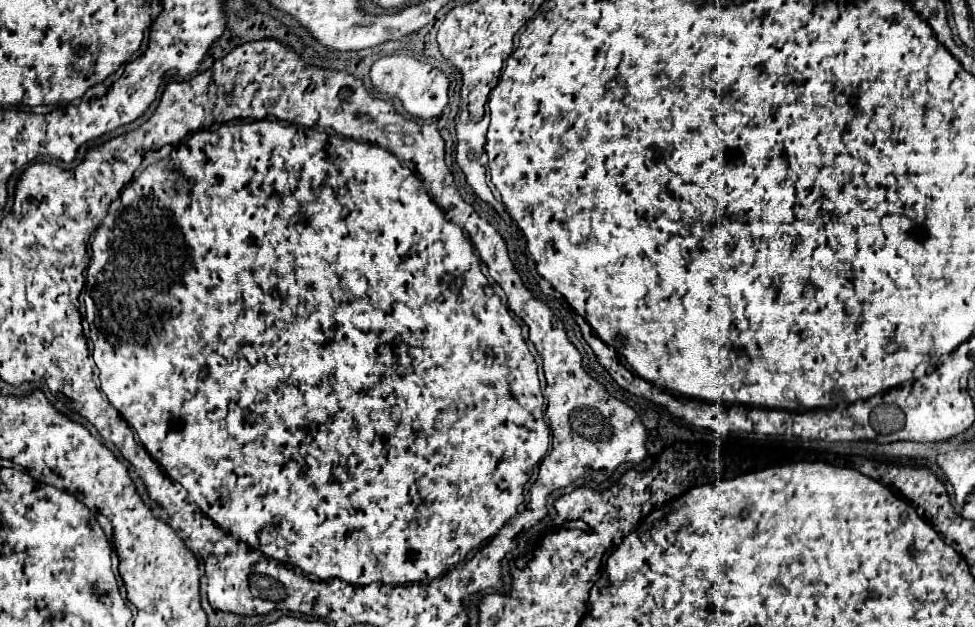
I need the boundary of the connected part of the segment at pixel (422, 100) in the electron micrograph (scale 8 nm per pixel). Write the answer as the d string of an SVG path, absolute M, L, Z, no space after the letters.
M406 55L380 57L370 69L370 79L380 93L398 97L410 115L424 121L438 117L448 103L448 77L442 71L434 69L430 63L416 61L414 57L406 57Z

